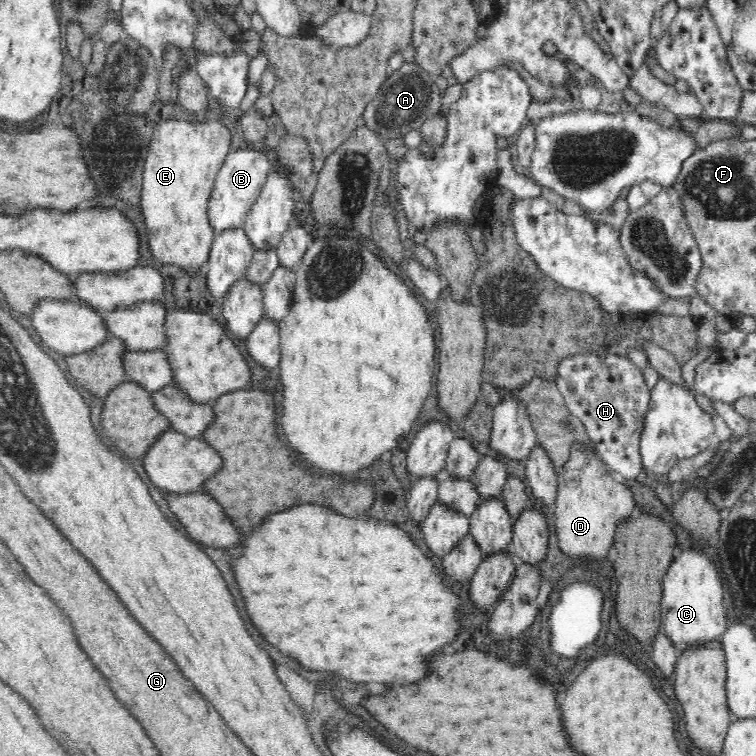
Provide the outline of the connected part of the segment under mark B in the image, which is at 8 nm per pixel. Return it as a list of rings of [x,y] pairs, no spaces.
[[[244,146],[232,150],[225,158],[224,164],[218,171],[215,185],[207,208],[208,225],[215,235],[228,232],[232,229],[242,229],[244,220],[248,216],[251,206],[256,202],[267,176],[271,172],[271,155],[262,153],[262,147],[252,148]]]

